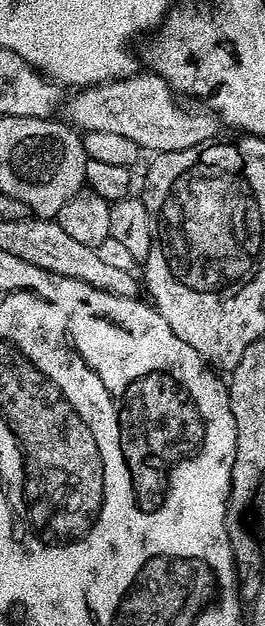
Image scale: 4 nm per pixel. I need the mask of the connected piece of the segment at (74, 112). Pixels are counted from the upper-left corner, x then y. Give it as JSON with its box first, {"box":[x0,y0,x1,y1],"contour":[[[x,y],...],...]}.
{"box":[65,70,221,154],"contour":[[[143,70],[134,76],[126,76],[124,80],[109,80],[106,84],[93,84],[76,92],[79,93],[65,104],[66,119],[76,129],[122,134],[137,142],[140,149],[147,151],[148,148],[151,154],[198,148],[214,141],[221,129],[221,121],[210,107],[198,108],[195,105],[198,103],[180,102],[165,78],[153,71]]]}

